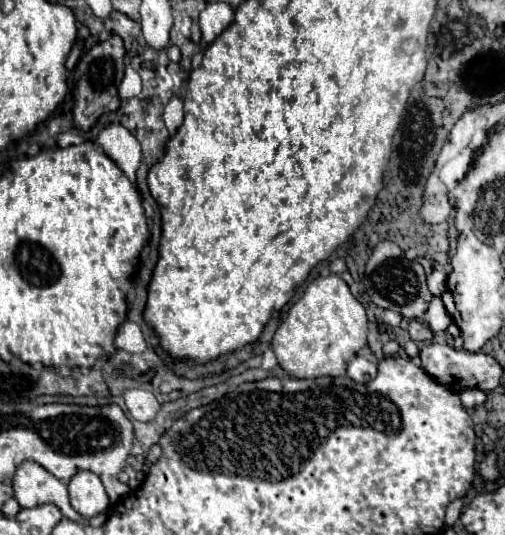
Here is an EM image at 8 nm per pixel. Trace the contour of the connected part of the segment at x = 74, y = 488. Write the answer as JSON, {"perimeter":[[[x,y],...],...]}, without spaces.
{"perimeter":[[[92,472],[74,474],[68,482],[68,492],[70,492],[72,508],[80,512],[84,518],[96,516],[110,506],[104,484]]]}

